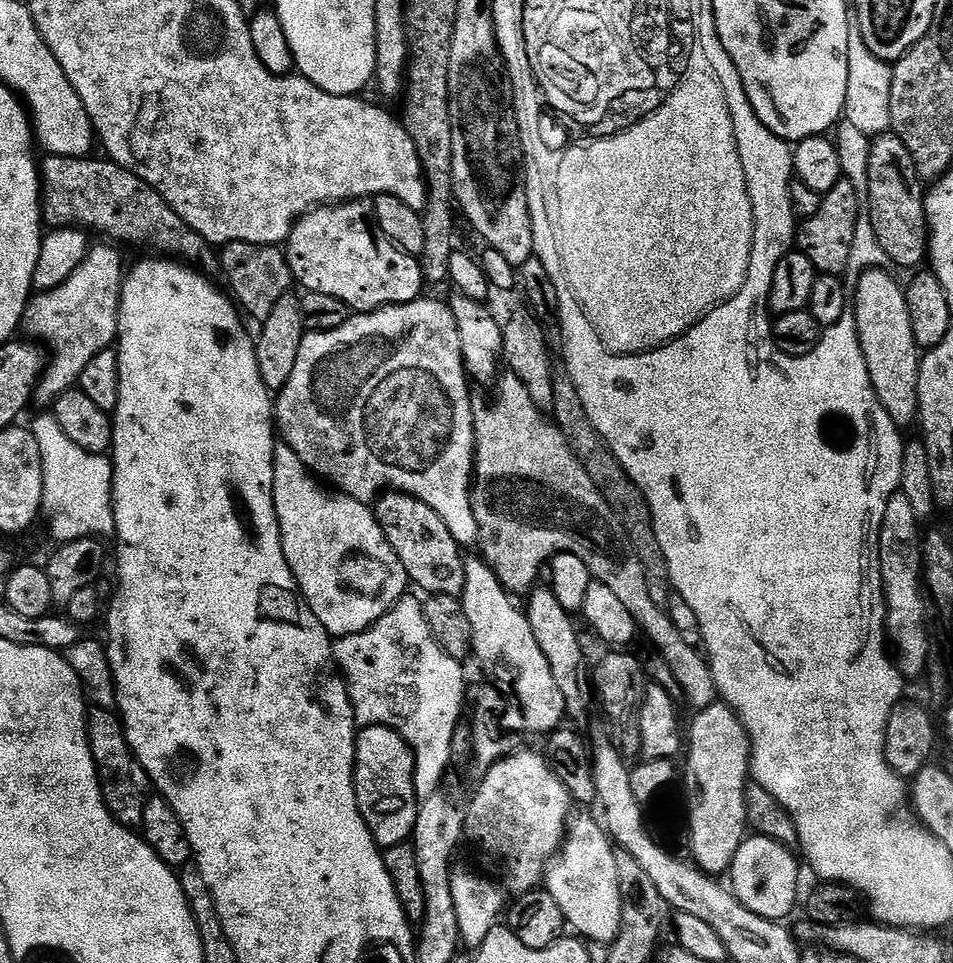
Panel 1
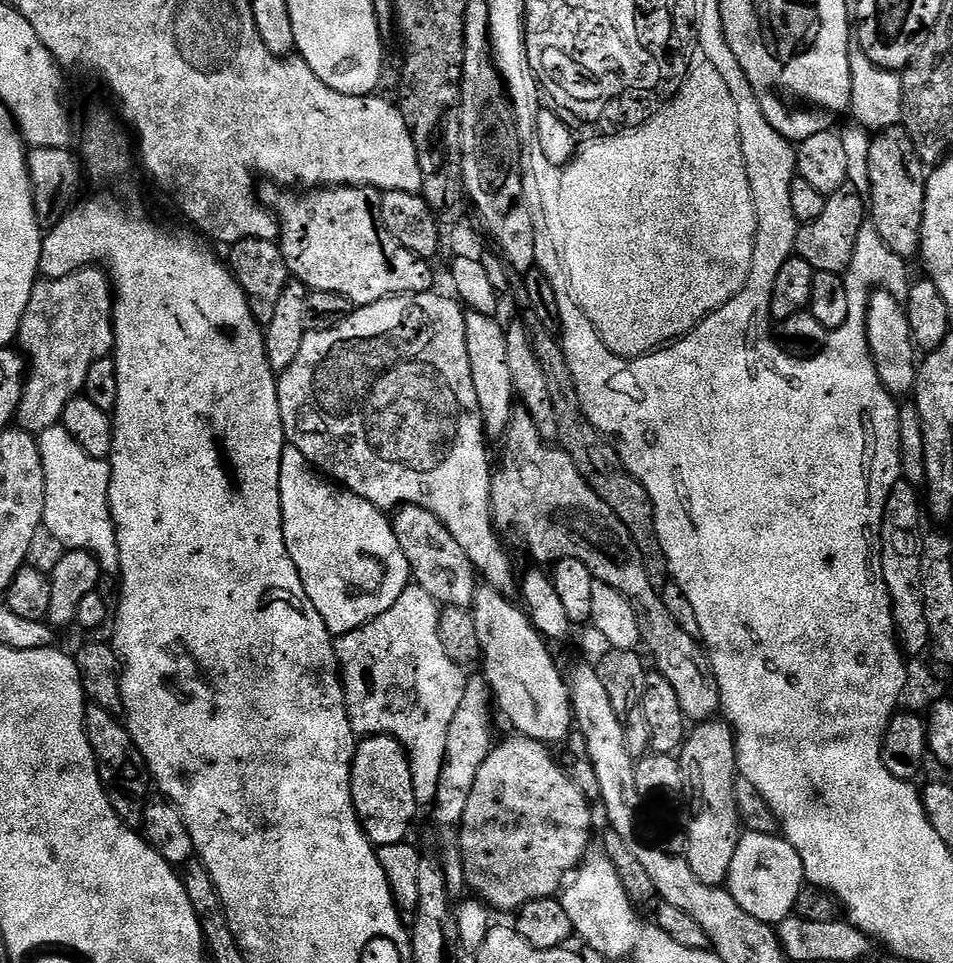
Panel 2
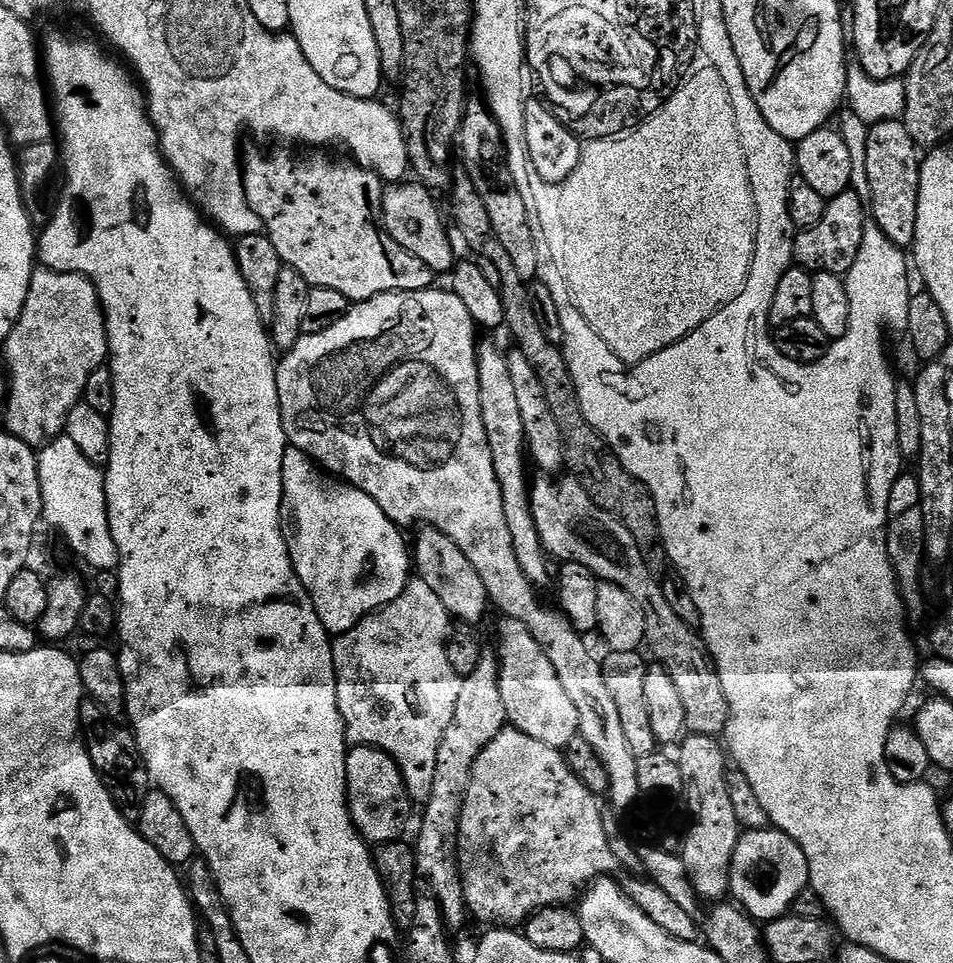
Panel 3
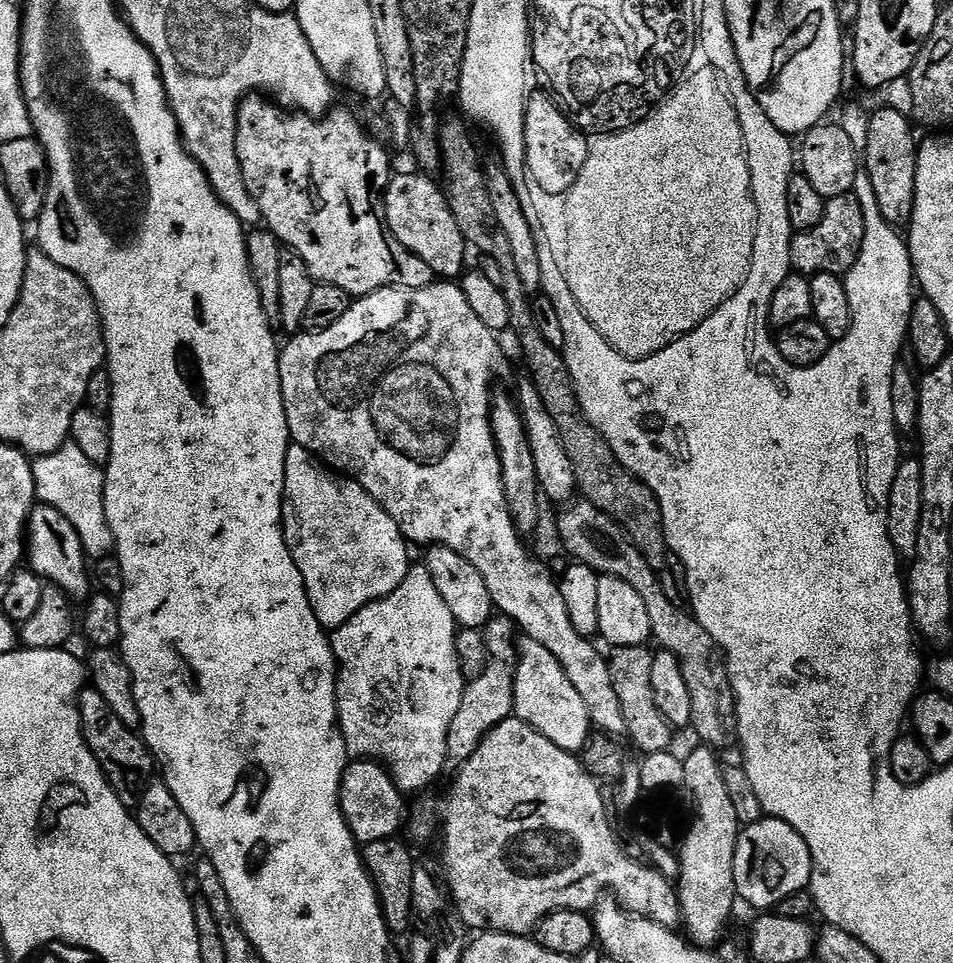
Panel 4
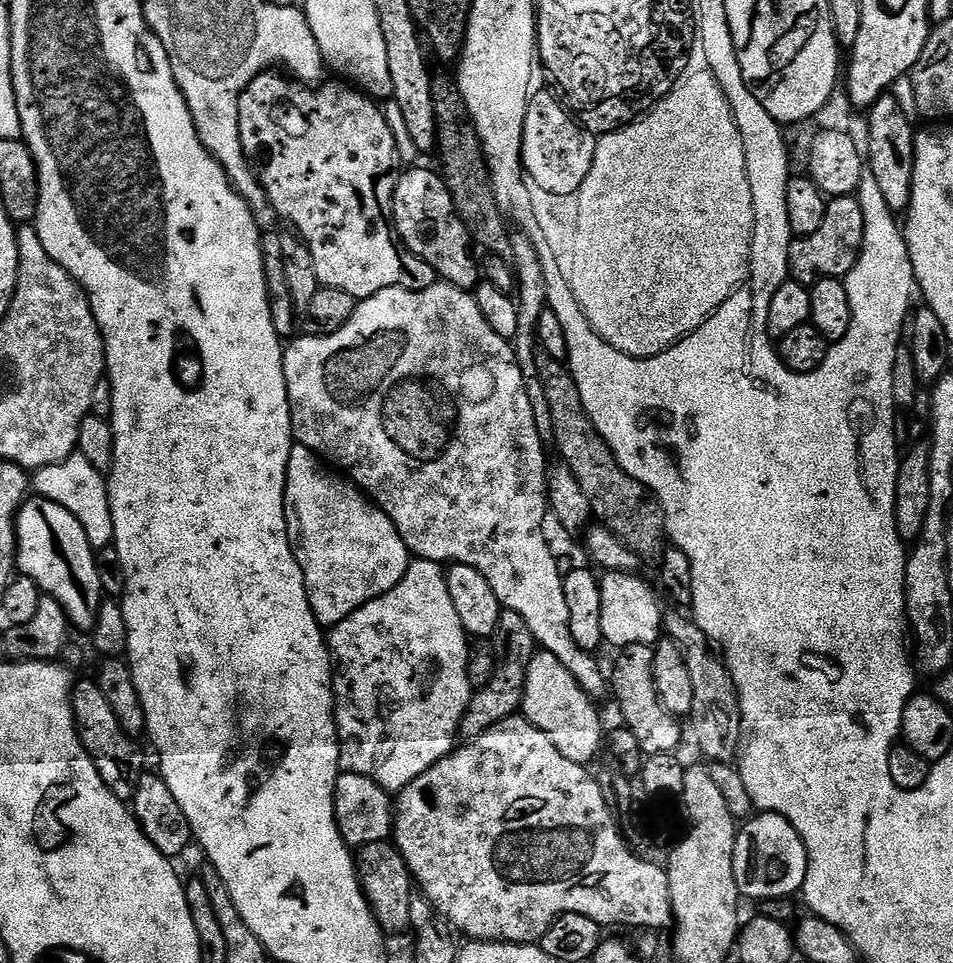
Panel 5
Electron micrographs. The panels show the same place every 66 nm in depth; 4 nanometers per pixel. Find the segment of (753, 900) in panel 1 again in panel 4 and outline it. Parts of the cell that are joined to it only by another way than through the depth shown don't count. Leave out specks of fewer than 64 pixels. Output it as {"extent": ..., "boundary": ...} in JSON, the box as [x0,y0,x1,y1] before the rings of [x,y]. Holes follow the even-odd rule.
{"extent":[734,818,812,910],"boundary":[[[765,818],[745,824],[734,850],[736,894],[756,910],[775,909],[786,898],[805,891],[812,878],[812,859],[806,842],[789,824]]]}

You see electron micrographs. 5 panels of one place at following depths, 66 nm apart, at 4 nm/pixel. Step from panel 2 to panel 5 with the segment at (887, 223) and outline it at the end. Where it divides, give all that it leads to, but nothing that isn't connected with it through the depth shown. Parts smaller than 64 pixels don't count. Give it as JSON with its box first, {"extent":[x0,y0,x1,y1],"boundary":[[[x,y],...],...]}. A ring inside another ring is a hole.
{"extent":[866,94,916,214],"boundary":[[[885,94],[867,109],[868,133],[870,146],[866,153],[866,166],[874,170],[874,178],[882,195],[886,198],[886,206],[897,214],[907,213],[912,197],[912,179],[914,178],[914,158],[916,157],[916,132],[914,121],[906,118],[902,106],[898,106],[898,98]]]}

